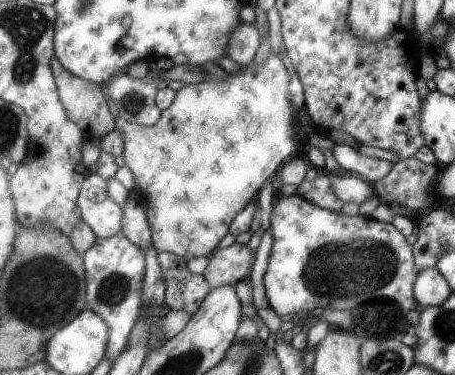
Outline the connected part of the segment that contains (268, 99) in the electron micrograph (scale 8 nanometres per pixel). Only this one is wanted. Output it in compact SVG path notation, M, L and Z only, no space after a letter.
M270 52L269 57L263 63L257 63L254 59L247 65L240 66L241 69L237 73L227 74L222 79L208 75L202 82L196 84L188 84L176 91L174 103L165 109L159 117L159 121L155 125L136 125L122 121L119 117L118 128L123 135L123 151L122 157L129 169L131 169L136 186L143 193L143 206L146 209L149 227L151 229L151 237L153 245L158 252L171 252L183 259L189 260L201 255L210 256L211 251L215 251L215 247L219 245L219 241L227 235L229 231L229 223L235 219L237 213L243 211L243 207L249 203L251 197L255 197L255 193L261 189L263 183L289 159L295 157L301 149L301 139L297 135L297 115L295 109L289 101L289 73L283 65L281 57L275 52Z

